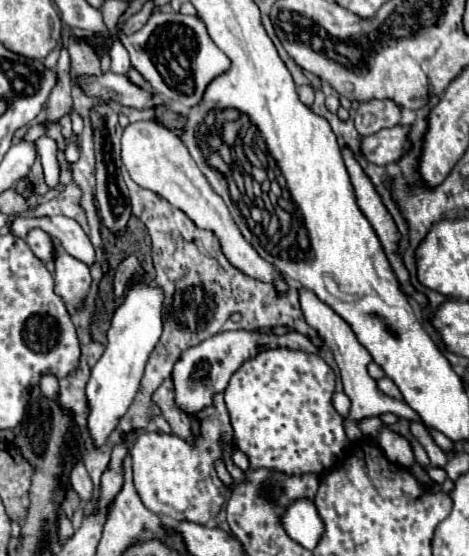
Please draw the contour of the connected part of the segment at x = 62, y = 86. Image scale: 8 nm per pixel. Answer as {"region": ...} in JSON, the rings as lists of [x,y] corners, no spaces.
{"region":[[[63,46],[61,48],[61,56],[57,62],[57,84],[49,94],[49,106],[47,106],[47,120],[49,122],[59,122],[59,118],[67,112],[71,112],[73,108],[73,100],[71,100],[71,60],[69,60],[69,52]]]}

